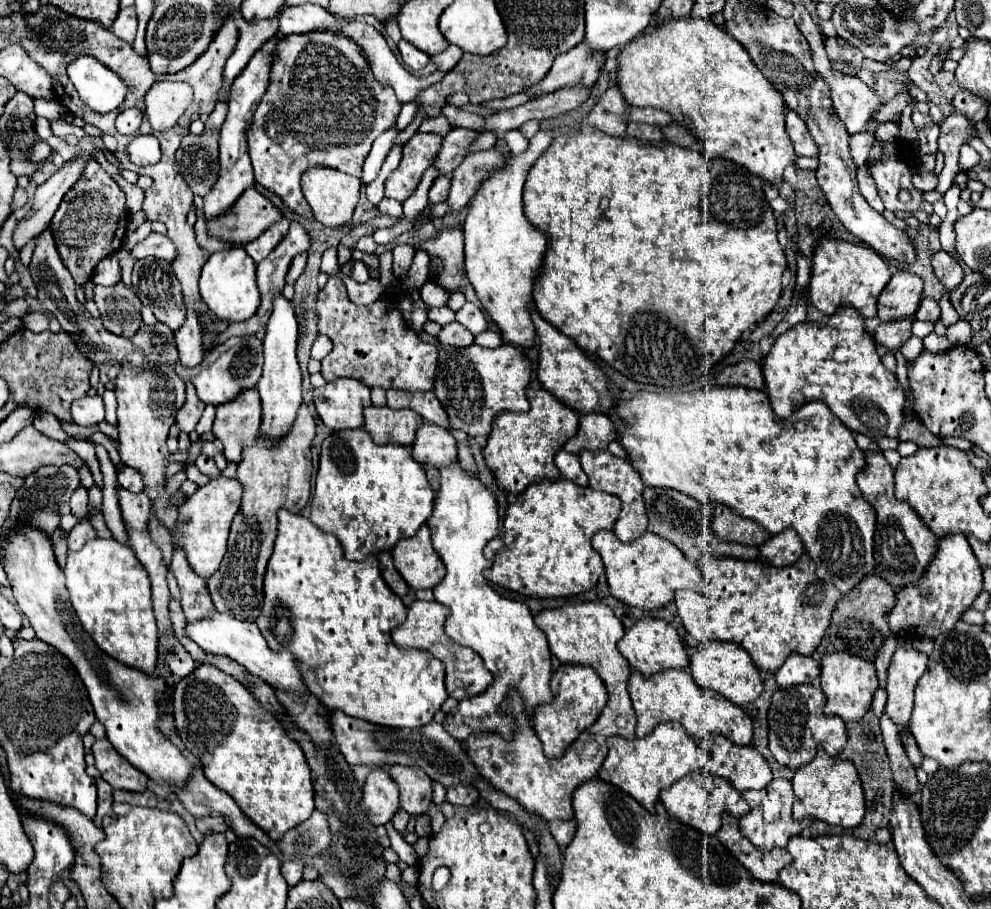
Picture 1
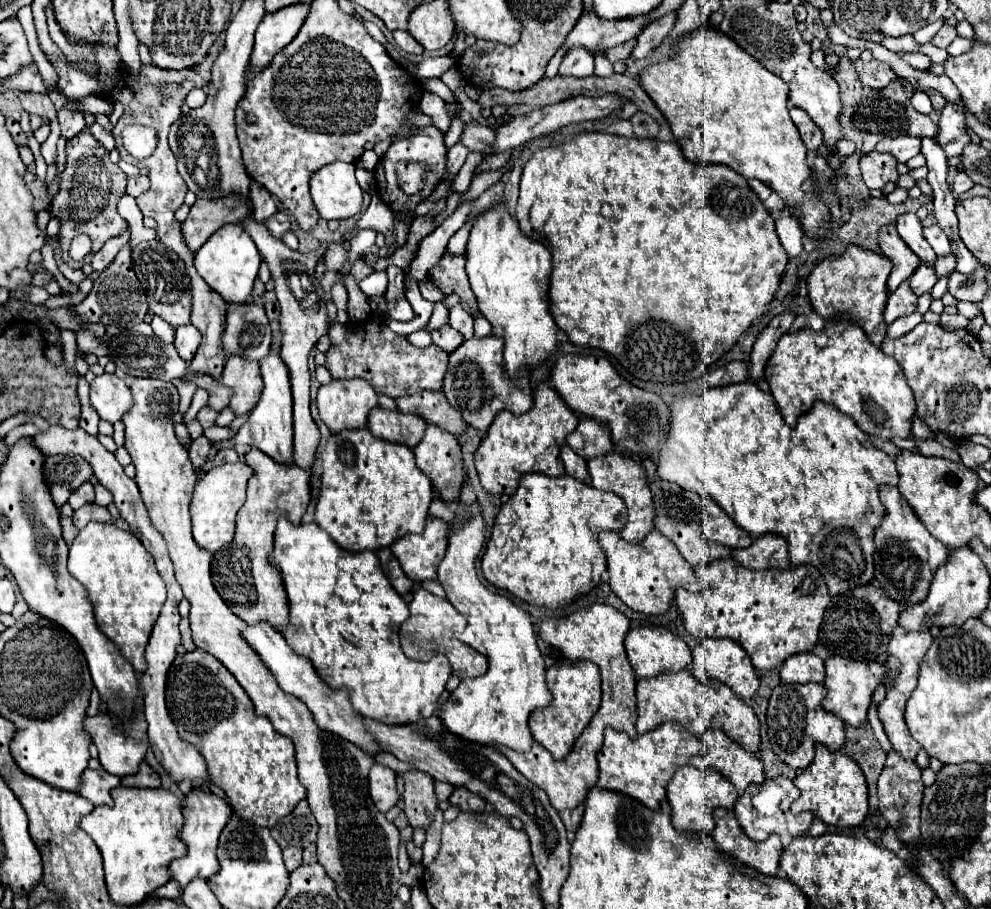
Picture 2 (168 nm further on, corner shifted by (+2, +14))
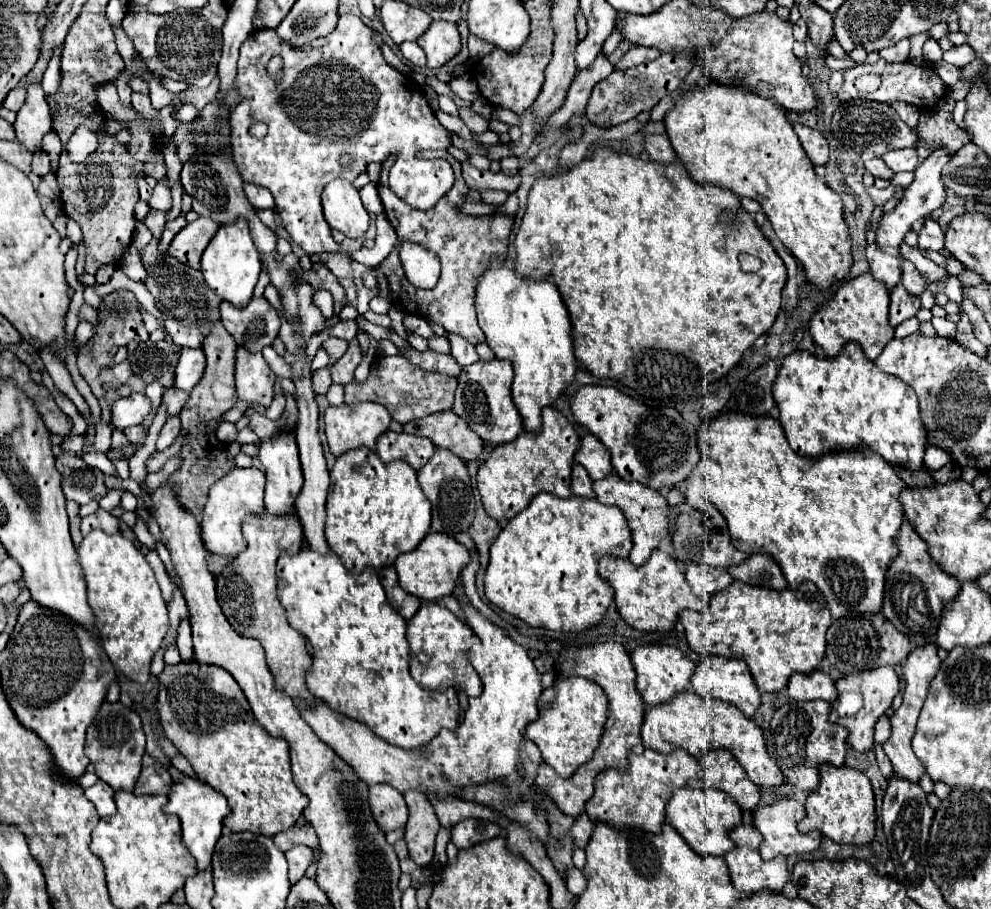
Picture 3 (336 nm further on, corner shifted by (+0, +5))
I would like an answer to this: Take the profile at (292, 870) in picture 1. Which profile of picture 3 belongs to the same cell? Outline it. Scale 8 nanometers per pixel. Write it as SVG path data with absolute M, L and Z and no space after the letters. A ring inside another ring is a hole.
M299 845L299 847L289 849L285 853L285 857L289 863L289 881L297 883L305 875L305 871L313 859L313 851L307 845Z

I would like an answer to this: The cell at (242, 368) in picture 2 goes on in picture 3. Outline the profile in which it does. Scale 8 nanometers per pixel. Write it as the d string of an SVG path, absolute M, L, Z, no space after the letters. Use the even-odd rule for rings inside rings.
M243 347L237 349L235 385L237 385L237 397L239 397L241 401L259 403L259 405L263 405L263 407L269 407L271 401L273 401L273 397L275 397L275 391L273 391L275 379L277 379L277 375L269 369L269 365L265 363L265 359L263 359L261 353L249 353L249 351L243 349Z

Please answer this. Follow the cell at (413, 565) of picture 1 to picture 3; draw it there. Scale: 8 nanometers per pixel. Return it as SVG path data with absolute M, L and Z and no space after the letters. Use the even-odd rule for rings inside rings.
M429 533L419 543L417 549L397 557L395 569L399 575L399 585L407 593L411 593L419 599L425 599L425 601L435 601L435 599L441 599L441 597L453 593L459 573L467 563L469 563L469 551L465 545L457 543L453 537L449 537L445 533Z

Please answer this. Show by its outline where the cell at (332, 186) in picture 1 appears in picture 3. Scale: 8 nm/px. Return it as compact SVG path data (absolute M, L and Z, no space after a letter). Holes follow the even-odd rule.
M335 179L327 183L321 201L331 229L339 229L347 237L363 237L369 227L369 213L365 211L359 191L351 181Z

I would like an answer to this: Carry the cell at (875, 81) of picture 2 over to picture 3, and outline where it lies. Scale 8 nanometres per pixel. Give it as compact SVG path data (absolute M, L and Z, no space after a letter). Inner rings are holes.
M879 59L877 63L869 65L869 63L863 63L863 65L855 65L853 69L849 69L847 73L847 79L843 81L843 93L851 95L851 97L865 97L865 99L873 99L873 101L881 101L881 103L891 103L891 101L905 101L905 103L911 103L915 105L917 109L923 107L923 111L933 111L939 103L939 99L945 95L945 85L943 81L939 79L939 75L933 71L931 65L913 65L909 61L905 63L889 63L885 59ZM863 73L879 73L883 83L881 87L875 91L875 93L869 93L869 95L861 95L857 89L855 89L855 79Z

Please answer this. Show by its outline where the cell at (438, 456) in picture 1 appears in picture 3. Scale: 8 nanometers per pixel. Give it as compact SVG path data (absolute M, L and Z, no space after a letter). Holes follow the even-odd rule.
M437 447L431 461L427 461L427 465L423 469L419 469L417 477L419 477L419 485L421 485L423 493L429 497L429 501L433 505L431 531L445 533L445 535L455 535L459 531L467 531L467 527L473 521L475 501L473 501L473 489L469 487L471 479L469 479L465 461L459 459L455 453L451 453L449 449Z

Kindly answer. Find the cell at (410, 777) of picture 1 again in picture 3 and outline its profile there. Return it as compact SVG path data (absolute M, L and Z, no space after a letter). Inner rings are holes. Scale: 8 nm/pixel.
M409 789L405 793L405 801L409 805L409 821L407 821L407 831L405 831L409 857L419 867L427 867L433 859L435 837L441 825L429 799L421 791Z

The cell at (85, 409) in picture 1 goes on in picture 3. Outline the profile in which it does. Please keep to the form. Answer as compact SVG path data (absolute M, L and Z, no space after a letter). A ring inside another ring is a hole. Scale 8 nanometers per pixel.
M141 393L119 397L111 403L111 425L115 429L127 429L131 425L139 425L149 411L151 411L151 405L147 397Z

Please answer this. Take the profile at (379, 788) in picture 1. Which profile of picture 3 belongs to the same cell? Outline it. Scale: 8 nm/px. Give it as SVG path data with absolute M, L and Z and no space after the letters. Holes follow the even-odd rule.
M387 783L373 785L369 789L369 805L375 821L385 833L399 829L407 823L407 803L403 795Z

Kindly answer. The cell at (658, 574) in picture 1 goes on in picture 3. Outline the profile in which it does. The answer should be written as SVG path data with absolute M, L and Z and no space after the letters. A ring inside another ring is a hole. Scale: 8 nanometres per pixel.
M655 549L649 561L641 567L635 567L627 559L605 555L599 561L599 575L615 589L615 605L621 617L639 631L669 631L673 629L677 615L683 609L701 611L705 605L705 601L697 599L691 593L691 587L687 585L677 561L669 553L659 549Z

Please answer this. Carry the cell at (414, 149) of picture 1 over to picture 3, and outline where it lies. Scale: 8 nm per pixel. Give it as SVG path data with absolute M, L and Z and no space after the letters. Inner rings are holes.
M435 149L435 151L419 151L417 157L424 159L447 159L455 171L455 185L437 201L435 207L431 207L429 211L415 211L411 209L407 203L403 203L391 189L387 183L389 177L389 169L396 161L394 155L383 161L383 169L381 169L381 179L377 183L377 191L379 197L383 201L385 207L385 217L389 219L389 223L393 225L399 241L411 241L417 243L421 247L425 247L427 251L435 253L439 257L441 263L441 277L437 281L437 285L429 291L419 289L415 285L409 283L409 279L405 277L401 259L397 249L393 249L393 253L389 253L389 257L381 263L381 269L385 271L387 279L389 279L389 289L391 289L391 301L393 305L397 305L401 311L405 313L413 313L413 315L421 315L427 321L435 321L441 323L445 327L445 331L451 333L459 333L465 339L469 339L473 345L485 341L485 335L481 331L481 327L477 325L477 317L475 317L475 285L477 285L477 277L487 269L487 261L491 255L501 255L505 257L507 253L507 245L509 245L509 235L511 235L511 227L513 227L513 217L507 215L489 215L489 217L469 217L469 215L461 215L459 207L465 201L465 193L467 193L467 185L461 177L461 163L451 157L445 149Z

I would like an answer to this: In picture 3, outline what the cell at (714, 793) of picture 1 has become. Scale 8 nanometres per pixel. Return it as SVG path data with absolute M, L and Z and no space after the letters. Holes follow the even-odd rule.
M681 787L673 793L673 797L667 803L667 821L675 825L675 831L693 847L695 851L703 855L725 855L735 847L735 843L729 839L729 831L739 825L743 819L743 813L731 797L719 793L717 789L691 789Z

